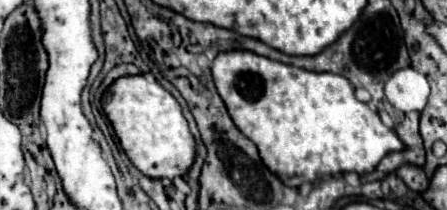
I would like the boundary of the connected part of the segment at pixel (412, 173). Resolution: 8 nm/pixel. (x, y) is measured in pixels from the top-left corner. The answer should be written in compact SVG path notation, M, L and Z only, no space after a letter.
M401 165L397 169L397 177L405 181L405 185L417 193L423 193L429 187L429 179L425 175L425 171L417 165Z

